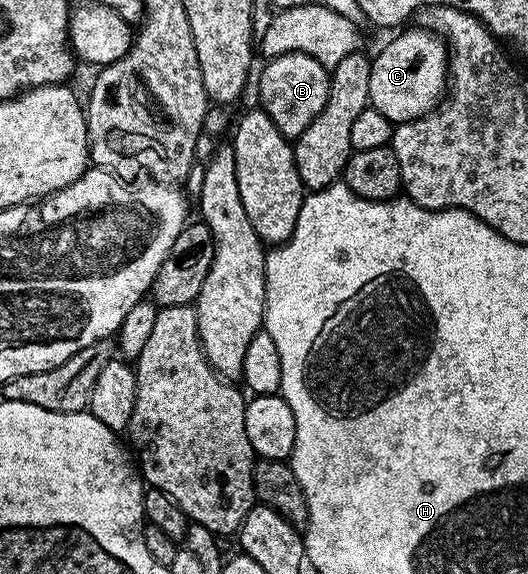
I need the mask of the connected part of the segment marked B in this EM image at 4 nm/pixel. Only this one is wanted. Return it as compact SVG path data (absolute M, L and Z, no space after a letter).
M287 53L271 58L268 66L260 73L260 101L259 108L264 110L270 119L274 119L274 127L282 131L282 135L295 139L314 123L318 111L326 107L326 99L330 91L329 70L324 68L318 59L305 53Z

